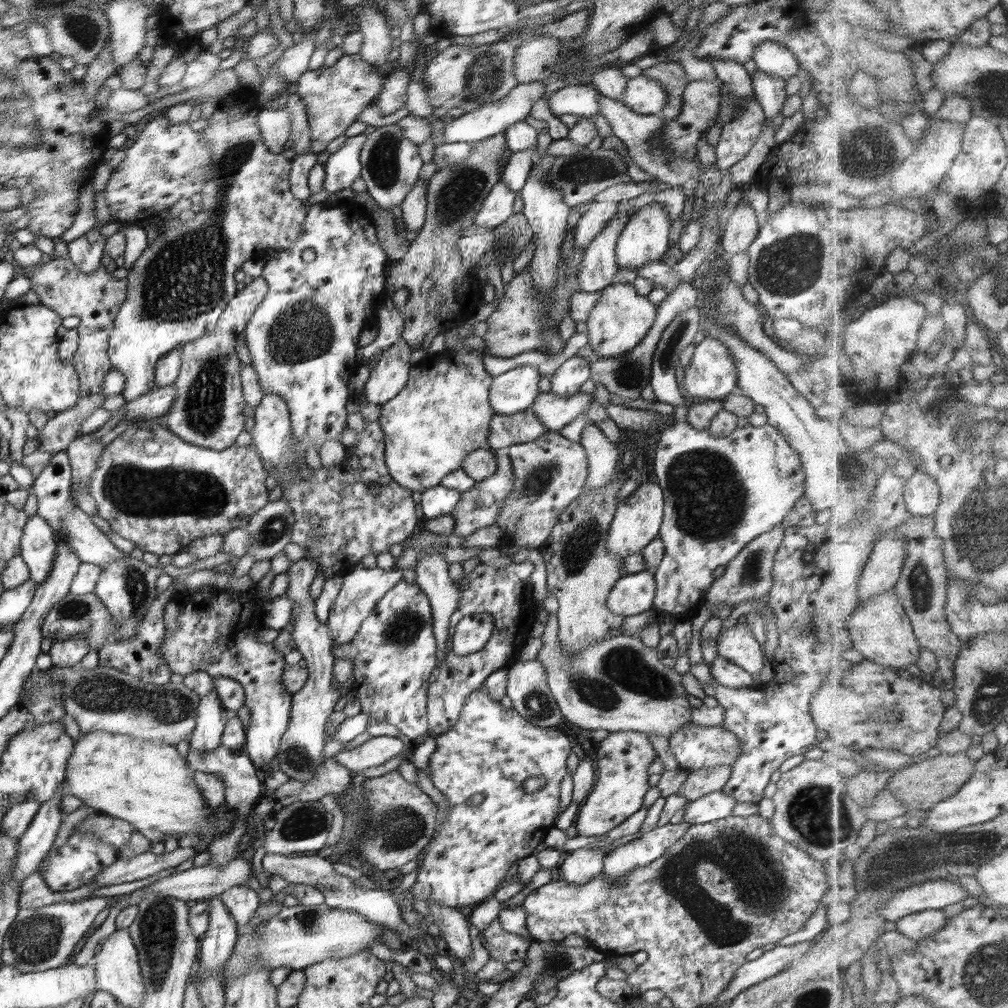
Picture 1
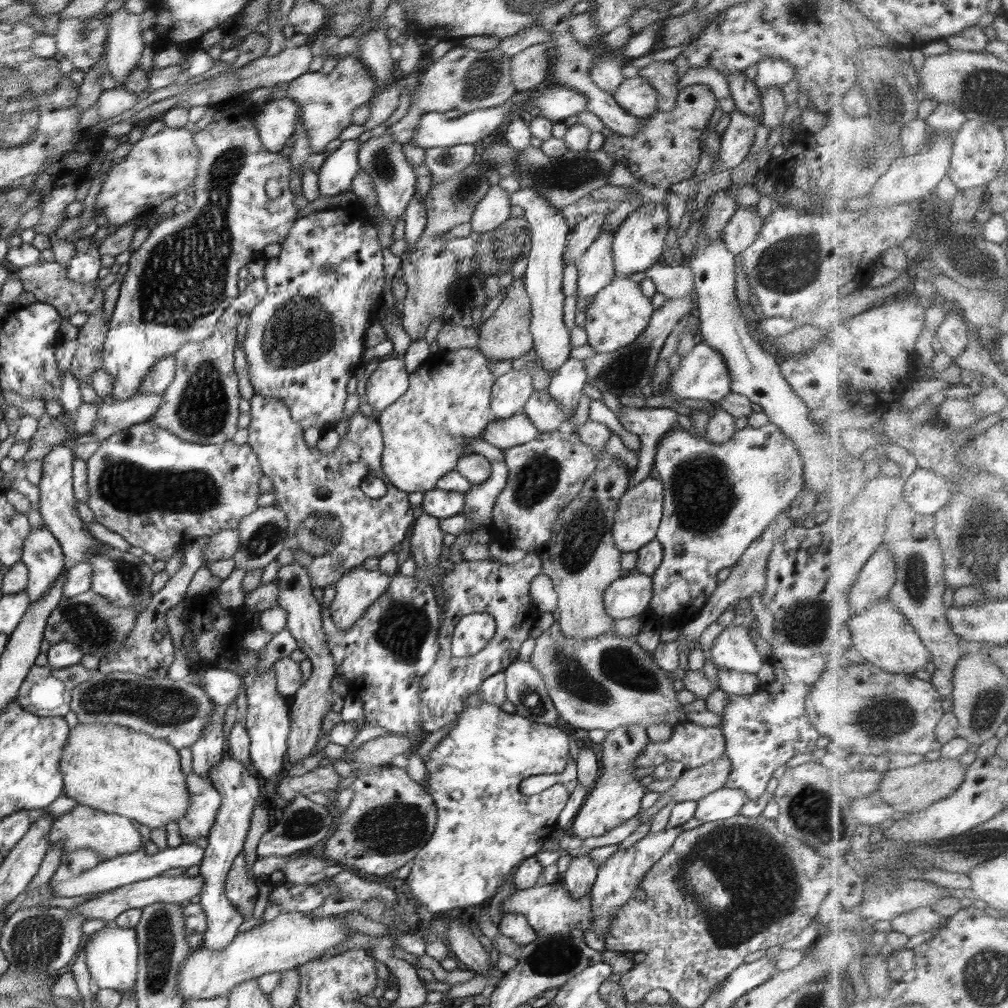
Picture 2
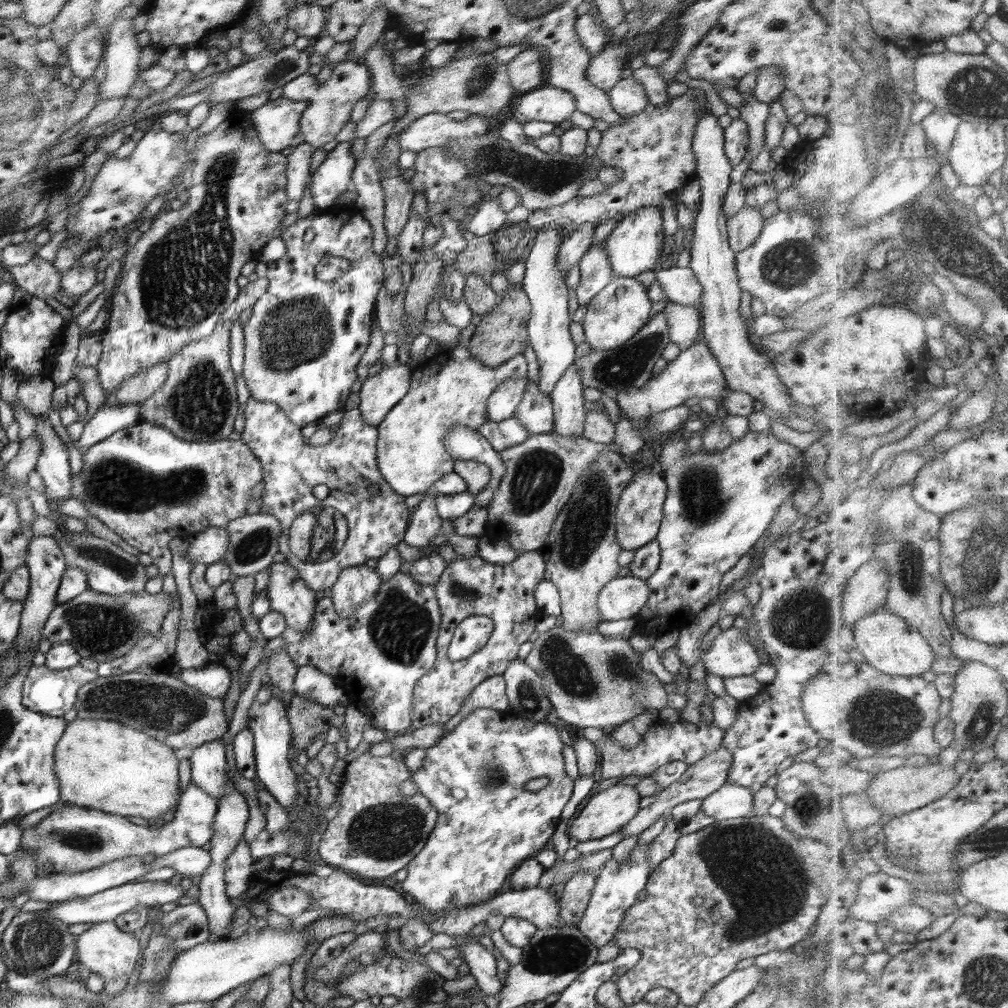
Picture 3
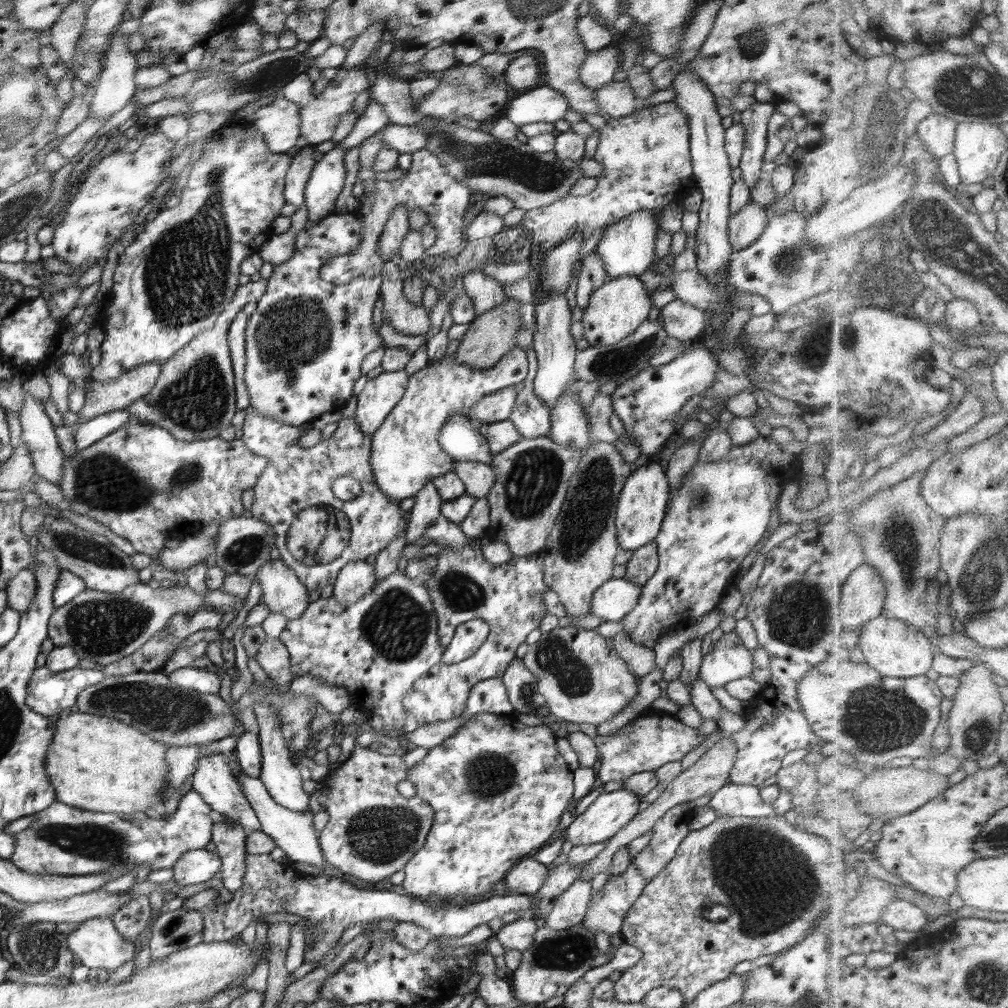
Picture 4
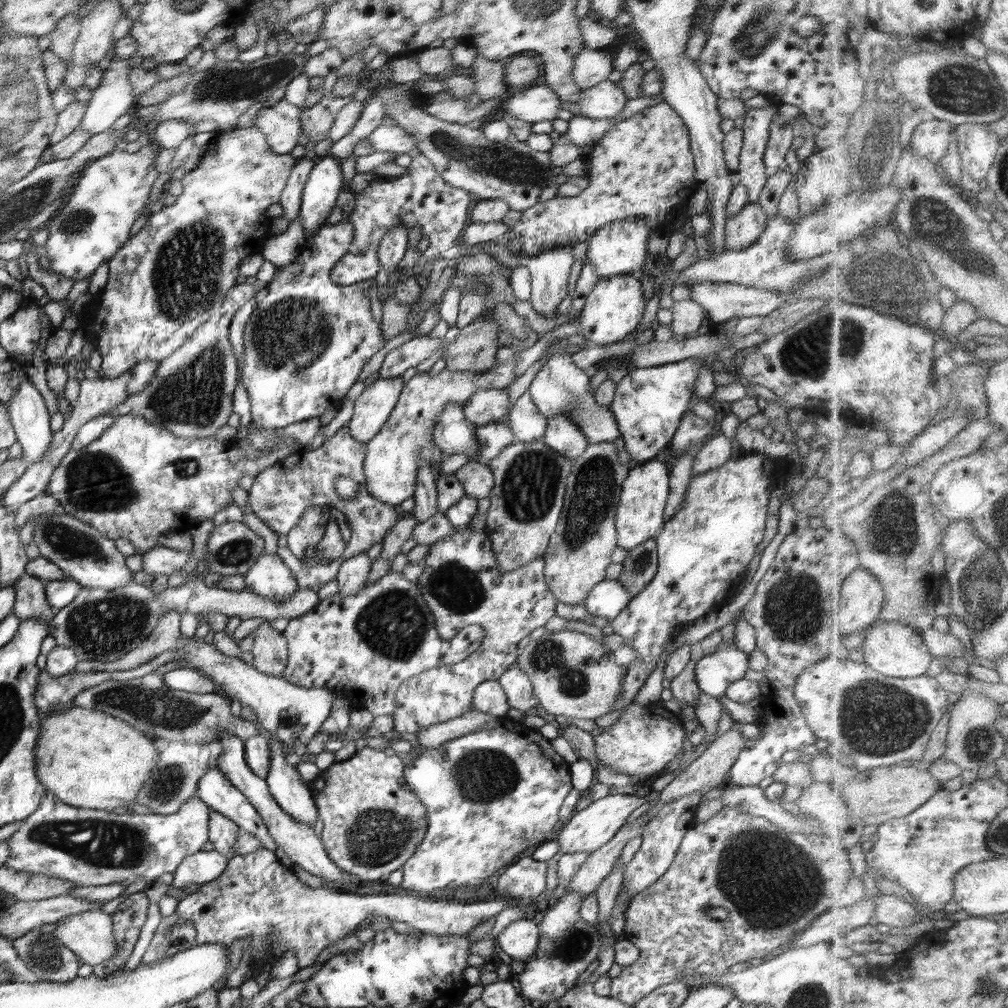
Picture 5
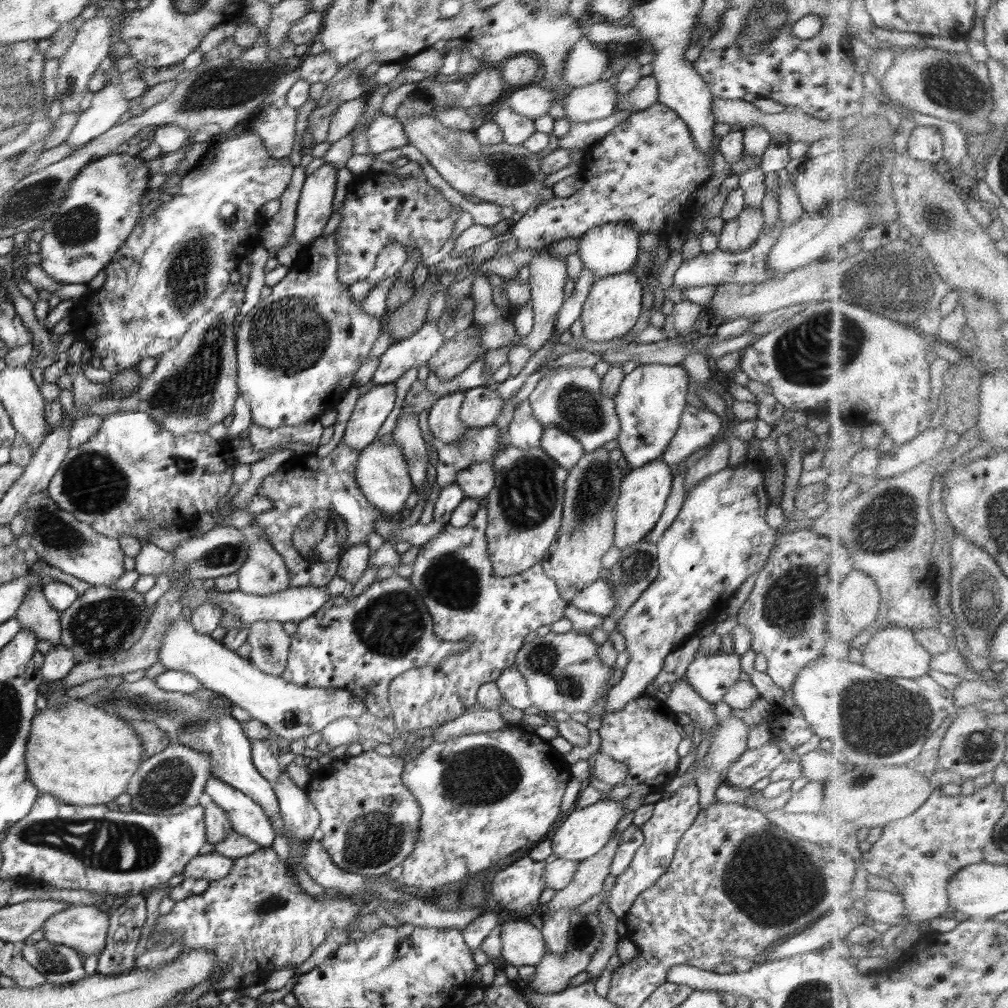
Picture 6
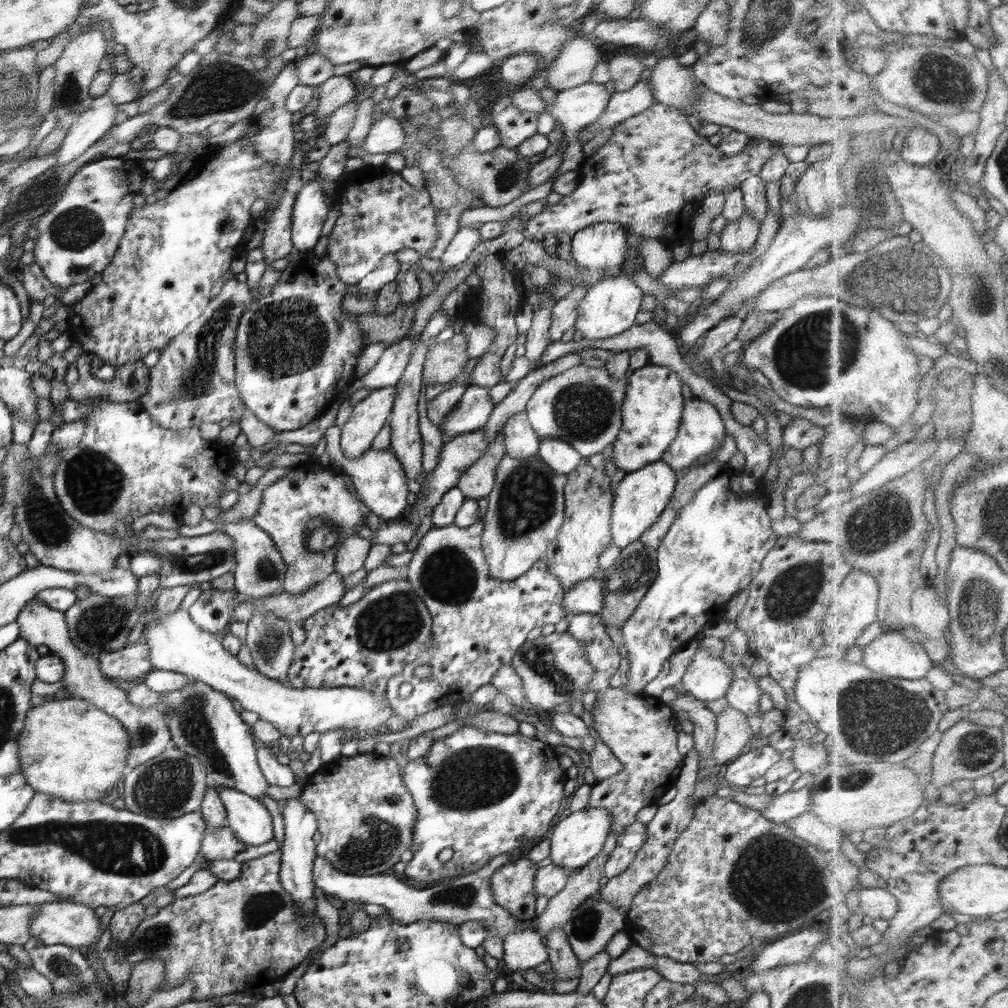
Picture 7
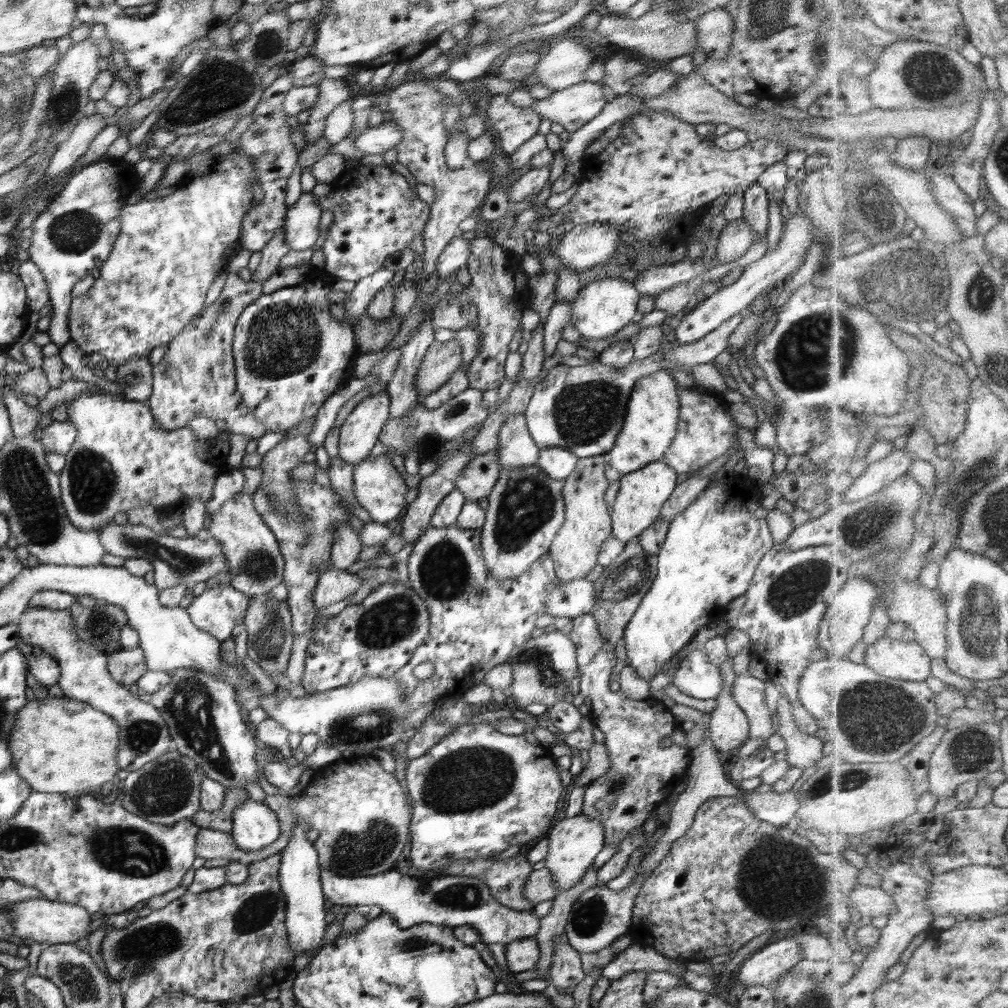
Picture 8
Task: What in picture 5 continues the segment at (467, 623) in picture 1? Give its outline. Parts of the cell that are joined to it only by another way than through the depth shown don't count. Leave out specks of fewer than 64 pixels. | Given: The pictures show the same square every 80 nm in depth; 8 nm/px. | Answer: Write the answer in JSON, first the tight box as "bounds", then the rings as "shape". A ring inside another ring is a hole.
{"bounds":[281,571,485,717],"shape":[[[394,571],[386,574],[386,576],[383,576],[380,580],[368,584],[356,595],[342,596],[337,593],[332,597],[326,598],[326,600],[321,600],[316,606],[314,606],[313,610],[308,610],[308,612],[304,613],[302,616],[291,618],[288,626],[281,633],[287,640],[288,649],[288,660],[284,678],[290,682],[290,684],[295,684],[302,688],[324,688],[332,690],[335,693],[343,694],[349,698],[352,708],[356,710],[364,710],[364,708],[366,708],[366,710],[369,710],[374,717],[393,716],[397,707],[395,694],[403,680],[406,680],[415,674],[420,674],[428,669],[440,665],[456,664],[457,662],[468,658],[468,656],[478,650],[485,635],[484,629],[480,625],[466,625],[456,633],[456,636],[452,640],[442,640],[435,627],[434,615],[430,612],[430,608],[426,605],[424,598],[422,598],[422,594],[420,594],[417,584],[408,581],[401,572]]]}

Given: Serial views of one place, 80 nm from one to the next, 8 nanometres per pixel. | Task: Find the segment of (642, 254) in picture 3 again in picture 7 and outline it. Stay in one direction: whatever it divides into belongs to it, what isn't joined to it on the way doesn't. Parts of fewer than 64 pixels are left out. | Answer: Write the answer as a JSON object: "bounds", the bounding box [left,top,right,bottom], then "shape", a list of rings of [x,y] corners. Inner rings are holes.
{"bounds":[571,224,628,271],"shape":[[[591,224],[572,235],[571,257],[578,268],[590,271],[622,268],[628,254],[628,235],[621,224]]]}

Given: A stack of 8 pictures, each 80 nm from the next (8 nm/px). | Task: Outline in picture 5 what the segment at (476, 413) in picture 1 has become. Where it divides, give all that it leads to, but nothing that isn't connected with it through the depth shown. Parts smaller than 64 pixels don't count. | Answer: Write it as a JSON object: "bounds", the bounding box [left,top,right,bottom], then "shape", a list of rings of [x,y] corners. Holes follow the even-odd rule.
{"bounds":[364,346,518,509],"shape":[[[518,346],[500,347],[495,367],[488,371],[451,371],[443,369],[432,376],[427,372],[417,372],[403,386],[402,392],[386,424],[366,443],[364,474],[366,490],[378,498],[382,504],[390,504],[399,509],[403,501],[412,498],[416,491],[416,476],[420,458],[432,467],[436,463],[440,468],[442,452],[433,441],[433,428],[442,411],[455,402],[465,404],[479,390],[506,389],[516,380],[516,351]]]}

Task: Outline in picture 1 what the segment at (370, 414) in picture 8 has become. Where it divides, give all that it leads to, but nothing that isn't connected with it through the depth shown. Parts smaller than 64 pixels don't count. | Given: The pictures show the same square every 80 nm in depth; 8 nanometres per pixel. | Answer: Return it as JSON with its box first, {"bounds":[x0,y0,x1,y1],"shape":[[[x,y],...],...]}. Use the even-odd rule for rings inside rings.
{"bounds":[363,337,413,404],"shape":[[[400,337],[381,352],[378,363],[371,369],[363,386],[363,396],[370,404],[386,404],[404,388],[410,378],[412,351],[413,348]]]}

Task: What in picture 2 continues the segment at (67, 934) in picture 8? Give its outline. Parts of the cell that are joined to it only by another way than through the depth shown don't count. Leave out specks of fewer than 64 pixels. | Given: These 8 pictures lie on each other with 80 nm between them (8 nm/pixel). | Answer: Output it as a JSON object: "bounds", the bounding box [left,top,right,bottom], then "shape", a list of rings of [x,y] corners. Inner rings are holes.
{"bounds":[81,922,139,995],"shape":[[[112,922],[86,938],[81,951],[85,951],[86,965],[92,975],[91,981],[100,989],[112,989],[124,995],[128,989],[136,988],[139,949],[134,929],[120,928]]]}

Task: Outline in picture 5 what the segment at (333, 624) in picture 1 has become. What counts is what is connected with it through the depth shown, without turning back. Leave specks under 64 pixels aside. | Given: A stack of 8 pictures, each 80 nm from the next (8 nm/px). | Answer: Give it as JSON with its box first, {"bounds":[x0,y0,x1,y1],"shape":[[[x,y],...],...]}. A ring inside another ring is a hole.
{"bounds":[337,552,371,596],"shape":[[[366,552],[351,556],[339,566],[337,574],[338,591],[342,596],[352,596],[362,591],[369,582],[371,561]]]}

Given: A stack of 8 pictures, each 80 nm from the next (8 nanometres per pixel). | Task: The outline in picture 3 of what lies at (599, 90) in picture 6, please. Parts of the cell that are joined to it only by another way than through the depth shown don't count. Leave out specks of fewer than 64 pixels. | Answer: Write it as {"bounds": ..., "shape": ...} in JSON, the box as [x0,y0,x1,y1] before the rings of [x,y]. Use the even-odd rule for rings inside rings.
{"bounds":[606,78,649,117],"shape":[[[634,78],[620,79],[610,90],[606,90],[610,104],[622,117],[632,117],[644,112],[649,100],[644,87]]]}

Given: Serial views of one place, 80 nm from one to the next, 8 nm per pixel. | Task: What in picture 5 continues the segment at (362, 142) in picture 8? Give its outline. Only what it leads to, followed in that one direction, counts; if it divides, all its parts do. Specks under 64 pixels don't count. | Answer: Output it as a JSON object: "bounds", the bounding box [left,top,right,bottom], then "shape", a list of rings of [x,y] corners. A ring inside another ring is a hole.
{"bounds":[368,118,417,155],"shape":[[[385,118],[382,124],[374,129],[374,132],[370,134],[368,139],[376,151],[393,152],[396,155],[410,153],[417,148],[416,138],[407,134],[398,124],[396,124],[396,121],[391,120],[390,118]]]}

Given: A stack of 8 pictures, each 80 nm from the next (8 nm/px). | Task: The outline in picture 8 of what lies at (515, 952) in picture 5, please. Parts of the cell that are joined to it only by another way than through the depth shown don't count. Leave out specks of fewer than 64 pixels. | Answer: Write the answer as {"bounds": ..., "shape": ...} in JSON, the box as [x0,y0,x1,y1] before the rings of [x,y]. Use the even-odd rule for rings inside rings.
{"bounds":[505,937,540,974],"shape":[[[524,937],[512,940],[505,945],[508,971],[512,974],[522,973],[536,968],[540,961],[540,948],[536,937]]]}

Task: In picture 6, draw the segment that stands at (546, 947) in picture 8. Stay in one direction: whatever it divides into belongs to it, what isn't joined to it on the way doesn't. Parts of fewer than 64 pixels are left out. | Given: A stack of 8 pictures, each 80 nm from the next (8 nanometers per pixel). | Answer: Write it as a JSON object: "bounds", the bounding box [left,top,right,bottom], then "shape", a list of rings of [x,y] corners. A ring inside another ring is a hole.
{"bounds":[545,834,619,917],"shape":[[[614,834],[602,850],[578,863],[572,882],[566,888],[557,890],[548,902],[549,911],[545,917],[562,907],[570,909],[572,914],[577,906],[602,892],[604,881],[610,875],[612,859],[618,850],[619,835]]]}

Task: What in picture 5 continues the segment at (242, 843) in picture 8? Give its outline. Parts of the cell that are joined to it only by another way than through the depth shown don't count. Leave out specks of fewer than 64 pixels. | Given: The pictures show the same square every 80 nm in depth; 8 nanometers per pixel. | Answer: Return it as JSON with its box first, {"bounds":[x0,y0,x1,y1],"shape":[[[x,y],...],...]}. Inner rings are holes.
{"bounds":[197,766,279,852],"shape":[[[218,766],[208,769],[197,784],[197,795],[211,808],[240,827],[242,833],[255,834],[264,848],[275,852],[279,846],[268,834],[256,807],[236,788]]]}

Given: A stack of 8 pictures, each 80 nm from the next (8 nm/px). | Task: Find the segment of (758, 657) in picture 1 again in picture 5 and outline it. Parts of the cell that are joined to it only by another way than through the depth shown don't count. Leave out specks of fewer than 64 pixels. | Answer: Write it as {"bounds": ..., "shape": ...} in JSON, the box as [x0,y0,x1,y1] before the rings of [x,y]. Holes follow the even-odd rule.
{"bounds":[695,640,749,700],"shape":[[[733,640],[722,642],[716,652],[700,657],[696,663],[695,677],[701,691],[719,700],[729,684],[745,678],[749,654],[742,652]]]}

